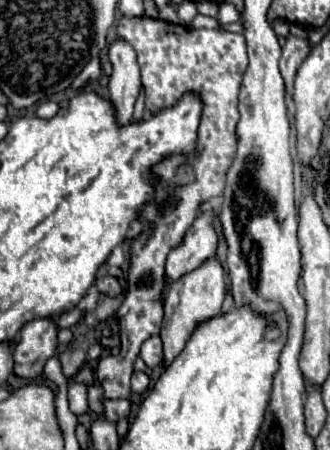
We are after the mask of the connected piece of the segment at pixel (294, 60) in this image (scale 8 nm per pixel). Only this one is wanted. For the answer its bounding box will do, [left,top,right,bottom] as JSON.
[280,34,310,98]

